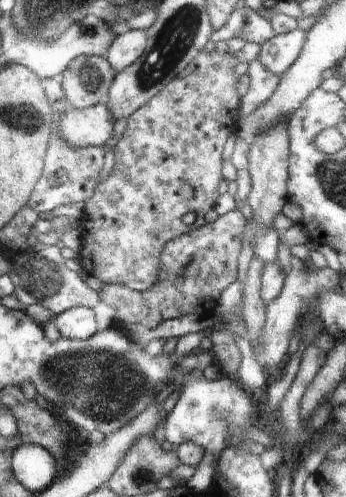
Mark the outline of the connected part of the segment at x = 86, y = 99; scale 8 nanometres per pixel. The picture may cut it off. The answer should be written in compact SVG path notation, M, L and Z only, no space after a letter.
M76 57L61 75L62 89L74 108L92 107L106 95L114 70L105 57Z

